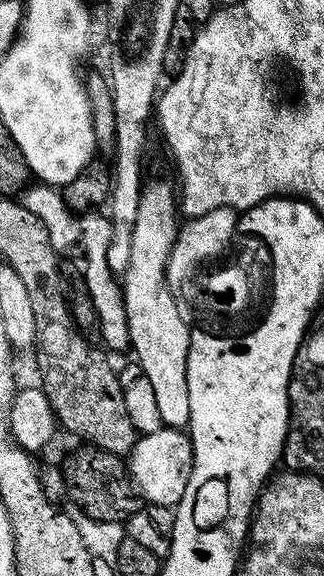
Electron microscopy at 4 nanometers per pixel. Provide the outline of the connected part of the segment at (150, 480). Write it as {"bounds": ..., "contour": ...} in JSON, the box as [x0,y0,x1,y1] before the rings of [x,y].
{"bounds":[127,427,192,507],"contour":[[[162,427],[140,435],[127,456],[128,475],[137,496],[147,504],[176,507],[184,496],[192,472],[192,444],[184,431]]]}

